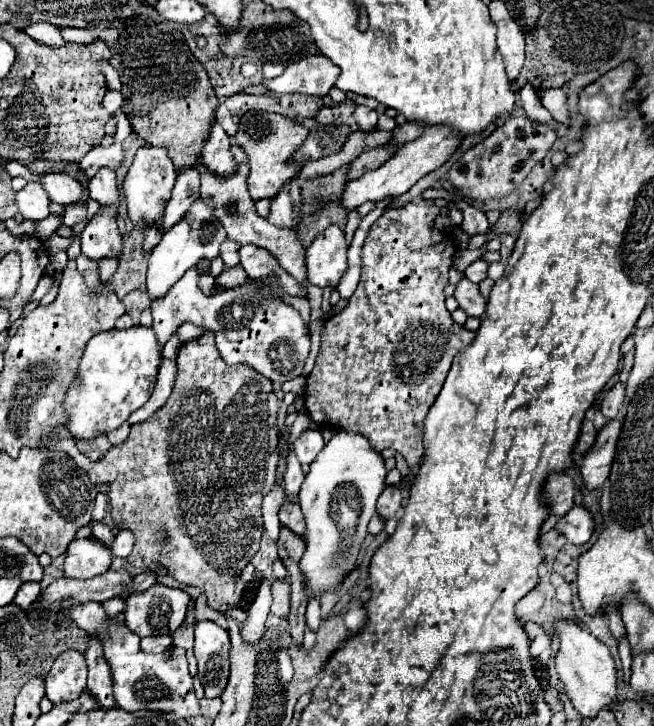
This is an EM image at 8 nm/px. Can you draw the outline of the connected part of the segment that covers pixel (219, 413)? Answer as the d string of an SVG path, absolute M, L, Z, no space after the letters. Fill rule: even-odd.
M205 331L201 337L193 339L193 341L187 341L179 347L179 353L177 353L177 363L179 363L179 371L177 371L177 377L175 377L175 387L173 387L173 393L171 397L167 399L167 403L153 415L149 417L147 421L139 423L139 425L131 425L131 433L129 437L121 443L121 445L113 445L101 461L91 461L89 457L85 457L77 447L75 447L75 441L71 439L69 431L65 427L57 427L57 435L51 437L47 435L47 443L43 443L45 449L57 449L57 451L65 451L75 463L77 467L81 467L83 471L87 471L89 479L93 483L109 483L111 485L111 491L107 493L109 495L109 501L111 501L111 515L113 515L113 521L119 529L131 529L135 533L135 547L131 551L131 555L127 557L127 561L135 567L141 567L141 569L159 569L163 567L173 579L177 579L179 583L183 585L195 585L195 587L201 587L203 593L207 595L207 601L213 609L221 611L223 605L229 605L229 607L235 607L241 599L241 593L243 593L243 585L235 585L237 583L237 577L241 573L241 569L249 563L249 559L257 553L259 549L259 541L261 541L261 535L263 535L263 517L261 517L261 501L263 497L267 495L267 491L271 491L271 487L275 485L275 469L277 469L277 463L279 463L279 429L277 429L277 409L279 409L279 401L273 393L273 387L271 387L271 381L269 379L263 379L263 375L259 375L257 371L251 371L251 367L247 367L245 363L237 363L237 365L227 365L223 363L219 351L215 349L215 343L213 343L213 335L211 331ZM163 535L169 535L167 541L161 541Z

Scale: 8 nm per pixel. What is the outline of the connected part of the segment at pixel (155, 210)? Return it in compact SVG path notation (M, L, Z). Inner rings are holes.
M145 145L135 153L135 159L125 175L125 181L121 185L121 193L127 201L127 215L135 227L149 227L151 223L157 223L163 213L165 205L171 197L171 189L175 185L175 167L163 147L151 147Z

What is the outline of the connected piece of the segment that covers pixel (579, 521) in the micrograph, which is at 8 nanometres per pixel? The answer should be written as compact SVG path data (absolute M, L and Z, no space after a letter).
M573 505L571 511L567 511L567 515L557 521L555 529L565 535L567 541L581 545L587 543L593 533L593 517L581 505Z

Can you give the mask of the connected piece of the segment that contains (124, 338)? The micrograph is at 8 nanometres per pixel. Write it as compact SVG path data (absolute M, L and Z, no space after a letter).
M137 325L123 331L111 329L95 335L87 343L77 375L63 397L63 411L67 413L67 427L73 439L93 441L121 427L127 417L149 399L159 363L161 347L153 329Z

